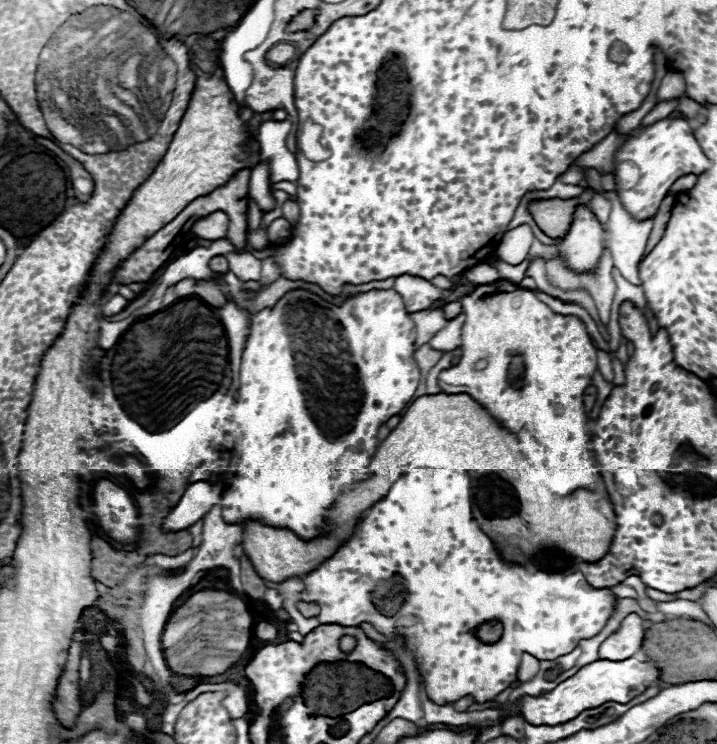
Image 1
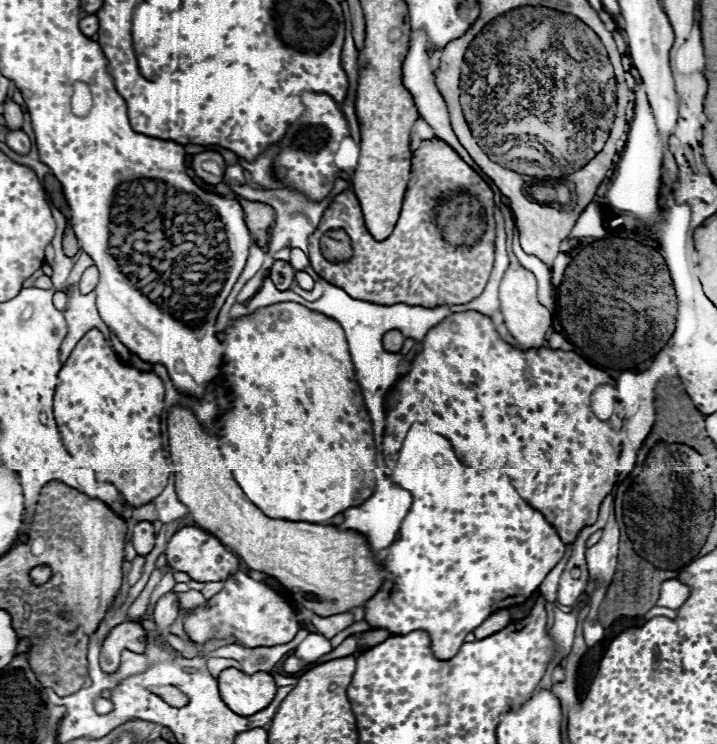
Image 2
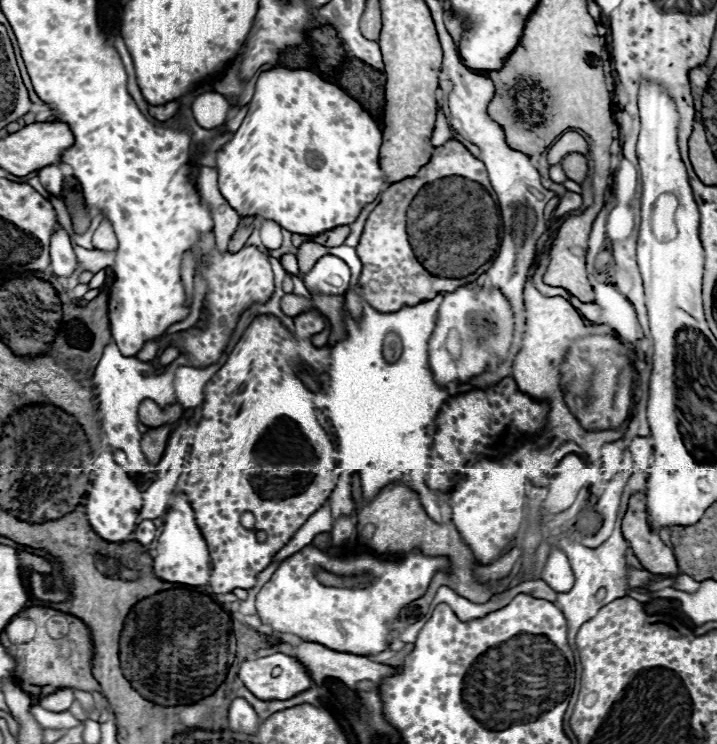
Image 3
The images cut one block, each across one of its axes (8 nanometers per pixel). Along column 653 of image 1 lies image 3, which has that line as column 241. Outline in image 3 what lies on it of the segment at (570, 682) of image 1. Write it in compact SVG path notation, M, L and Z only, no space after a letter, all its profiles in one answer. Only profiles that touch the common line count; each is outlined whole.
M280 652L242 662L238 678L260 700L288 700L314 684L296 658Z

